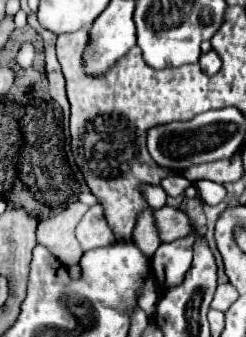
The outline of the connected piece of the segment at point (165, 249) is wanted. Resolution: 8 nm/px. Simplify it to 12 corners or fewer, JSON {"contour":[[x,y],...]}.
{"contour":[[194,238],[160,244],[152,274],[160,292],[182,284]]}

